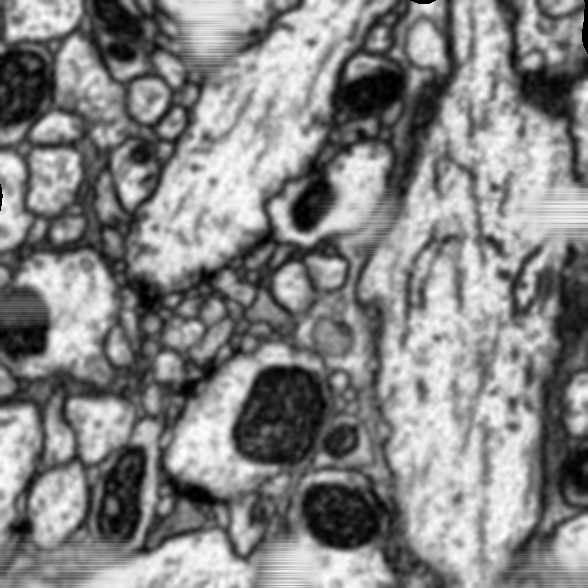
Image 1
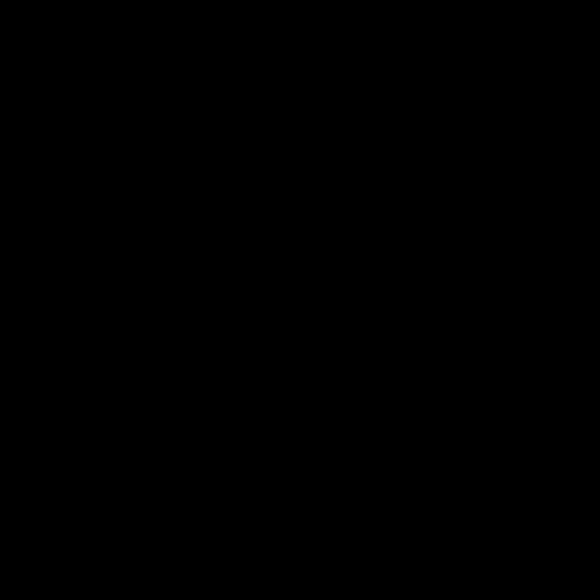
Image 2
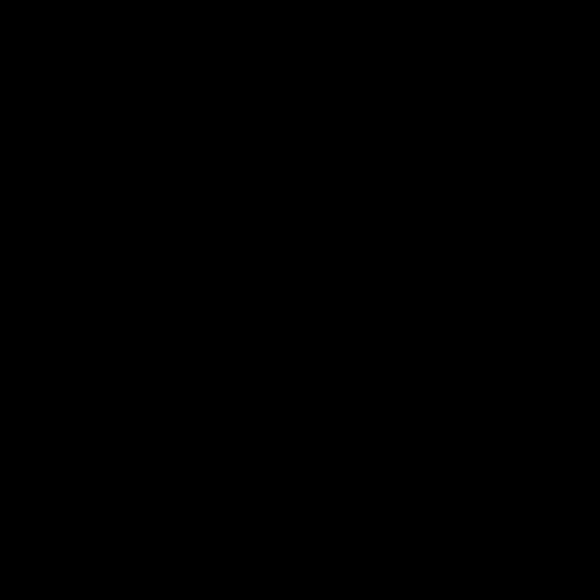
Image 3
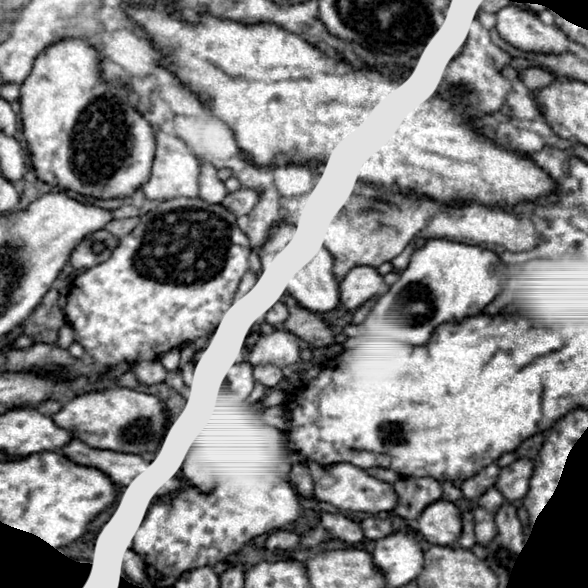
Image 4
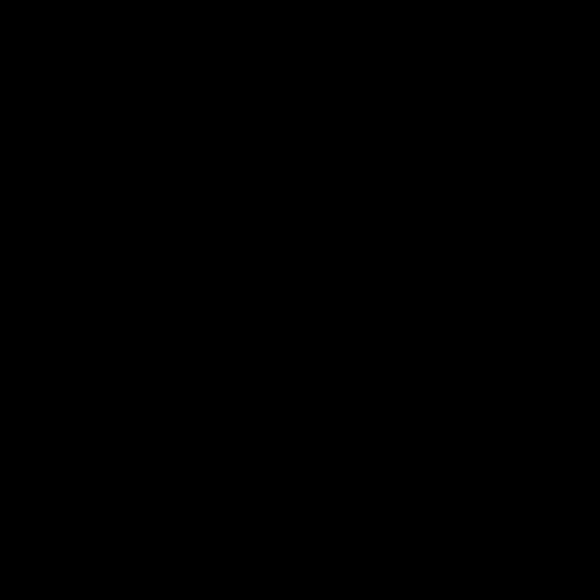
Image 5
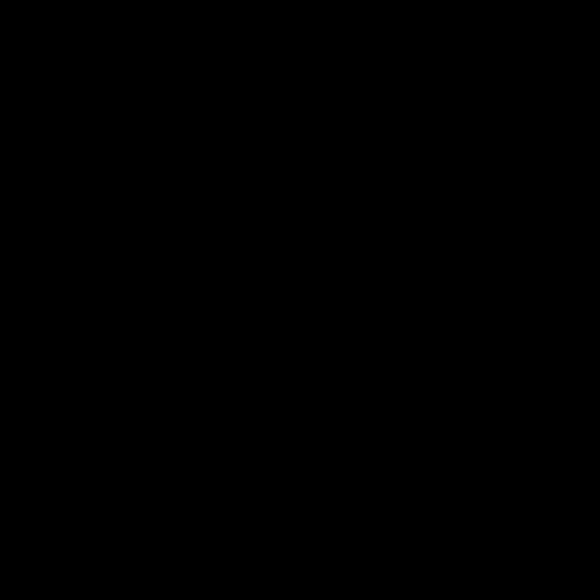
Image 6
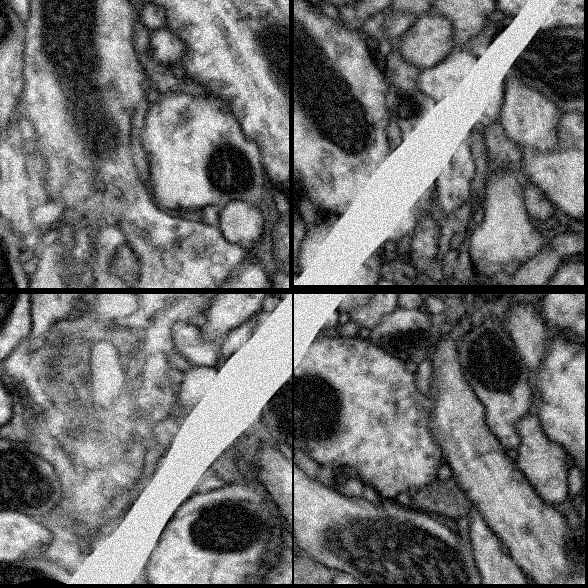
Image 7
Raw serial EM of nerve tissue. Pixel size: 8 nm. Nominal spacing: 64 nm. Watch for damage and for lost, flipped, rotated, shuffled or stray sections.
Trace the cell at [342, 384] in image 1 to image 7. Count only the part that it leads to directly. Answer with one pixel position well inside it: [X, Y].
[187, 340]

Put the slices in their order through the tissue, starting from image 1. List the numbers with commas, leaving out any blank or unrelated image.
1, 4, 7

